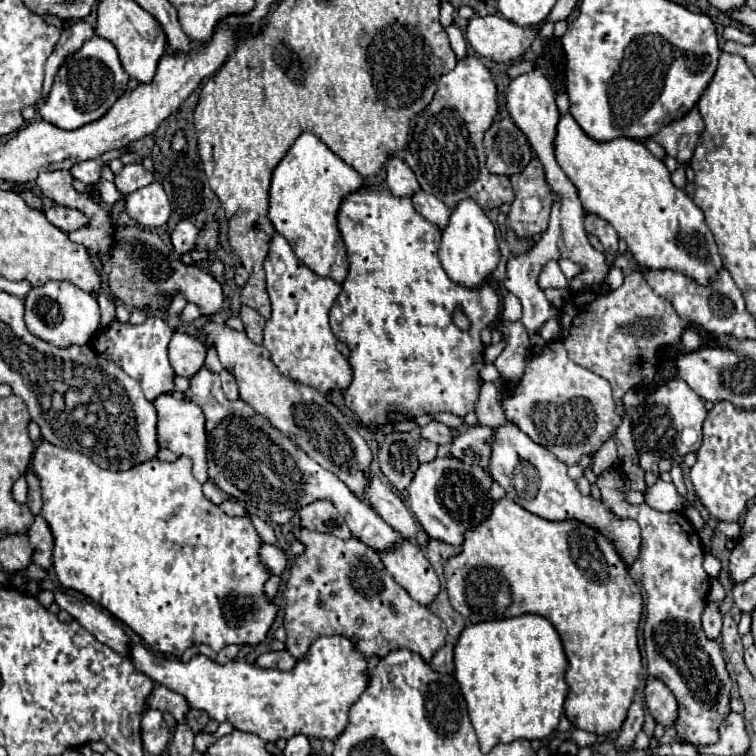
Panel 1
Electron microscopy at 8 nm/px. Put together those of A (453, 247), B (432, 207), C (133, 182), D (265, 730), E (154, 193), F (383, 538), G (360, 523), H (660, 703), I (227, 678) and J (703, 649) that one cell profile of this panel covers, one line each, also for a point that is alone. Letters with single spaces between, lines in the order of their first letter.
A
B
C
D I
E
F G
H
J

